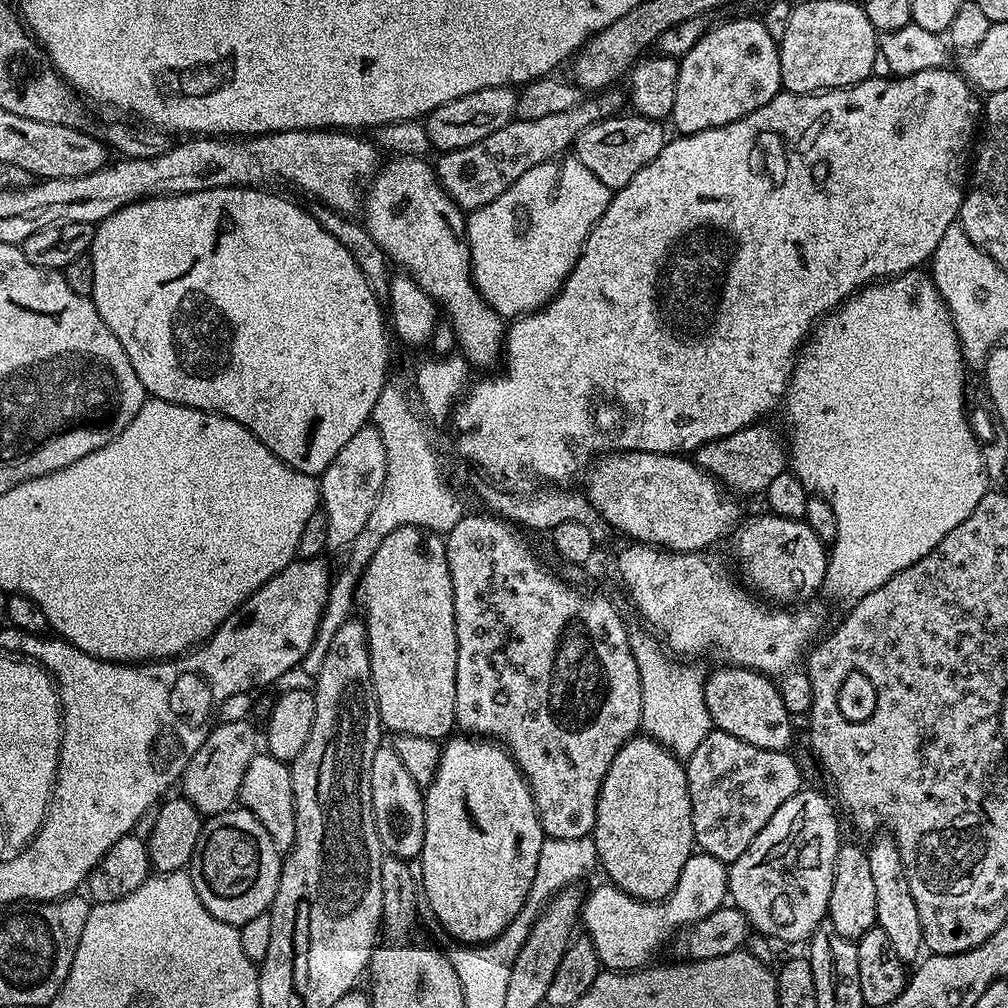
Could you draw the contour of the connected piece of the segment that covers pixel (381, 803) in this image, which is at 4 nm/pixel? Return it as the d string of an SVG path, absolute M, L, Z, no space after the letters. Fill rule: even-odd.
M381 746L374 754L370 778L372 787L372 813L380 847L385 853L400 856L412 862L417 859L424 841L424 792L421 785L410 778L410 770L402 766L401 759L391 746Z

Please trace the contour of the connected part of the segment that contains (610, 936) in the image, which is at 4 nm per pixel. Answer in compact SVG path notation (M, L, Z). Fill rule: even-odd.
M697 851L693 854L686 866L682 866L682 874L676 883L676 889L665 900L636 900L626 894L615 884L603 882L582 902L582 928L594 946L601 965L614 972L631 972L639 970L649 963L648 960L664 943L675 937L681 926L687 926L706 918L714 910L718 910L728 896L728 868L725 861L711 856L709 852Z

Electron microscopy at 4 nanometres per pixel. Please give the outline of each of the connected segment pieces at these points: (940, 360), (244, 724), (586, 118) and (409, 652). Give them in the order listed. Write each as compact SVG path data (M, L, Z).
M923 271L904 272L901 276L885 278L873 282L860 289L855 296L848 297L838 308L832 309L812 329L804 341L792 365L792 374L787 391L788 424L792 427L790 436L790 468L795 472L809 493L820 496L830 502L830 510L834 510L834 518L838 518L838 534L830 544L828 571L824 575L821 593L828 598L836 596L852 596L859 598L870 594L870 590L878 590L882 582L890 582L898 570L906 570L918 558L930 554L954 526L966 522L970 514L974 514L974 506L982 502L982 498L990 490L990 481L983 468L981 441L972 433L972 424L968 421L968 412L964 409L964 372L966 365L960 349L960 339L952 321L952 315L944 305L944 299L938 294L931 275Z
M245 718L217 723L209 731L200 749L190 758L184 775L180 777L179 787L184 799L199 810L201 817L217 816L237 807L246 766L250 766L250 762L258 754L256 728L250 721L251 719Z
M616 90L601 91L599 94L593 95L596 97L593 98L592 104L581 102L577 108L571 108L562 114L550 114L547 118L538 118L537 120L513 119L512 123L502 126L502 130L494 130L494 134L486 134L486 138L482 138L482 142L474 142L474 146L445 152L439 157L440 161L435 161L436 179L440 181L440 186L447 192L448 197L462 210L485 208L514 182L518 182L518 178L522 178L522 174L526 174L526 170L534 170L534 166L542 166L550 160L563 157L567 153L564 151L567 148L569 151L575 145L576 137L583 134L587 128L594 126L600 120L608 120L612 116L621 115L626 108L625 93L623 96L620 92L612 91Z
M399 528L394 534L384 539L382 546L370 558L364 575L358 585L359 595L364 596L364 613L362 619L364 627L368 630L368 649L370 650L370 666L372 667L372 681L376 687L376 701L380 711L380 722L385 729L388 728L396 736L413 736L414 738L430 738L443 741L453 735L452 728L457 727L456 722L456 623L454 622L454 582L450 578L450 562L446 560L446 546L444 536L425 532L423 528Z

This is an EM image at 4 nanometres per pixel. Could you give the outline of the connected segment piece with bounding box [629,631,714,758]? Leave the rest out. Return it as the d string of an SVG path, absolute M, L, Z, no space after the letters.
M633 631L629 635L631 653L638 665L642 684L641 727L678 758L690 757L698 746L702 746L714 726L706 708L702 674L700 676L696 669L670 660L672 658L659 641L655 637L650 638L647 631L644 632Z

